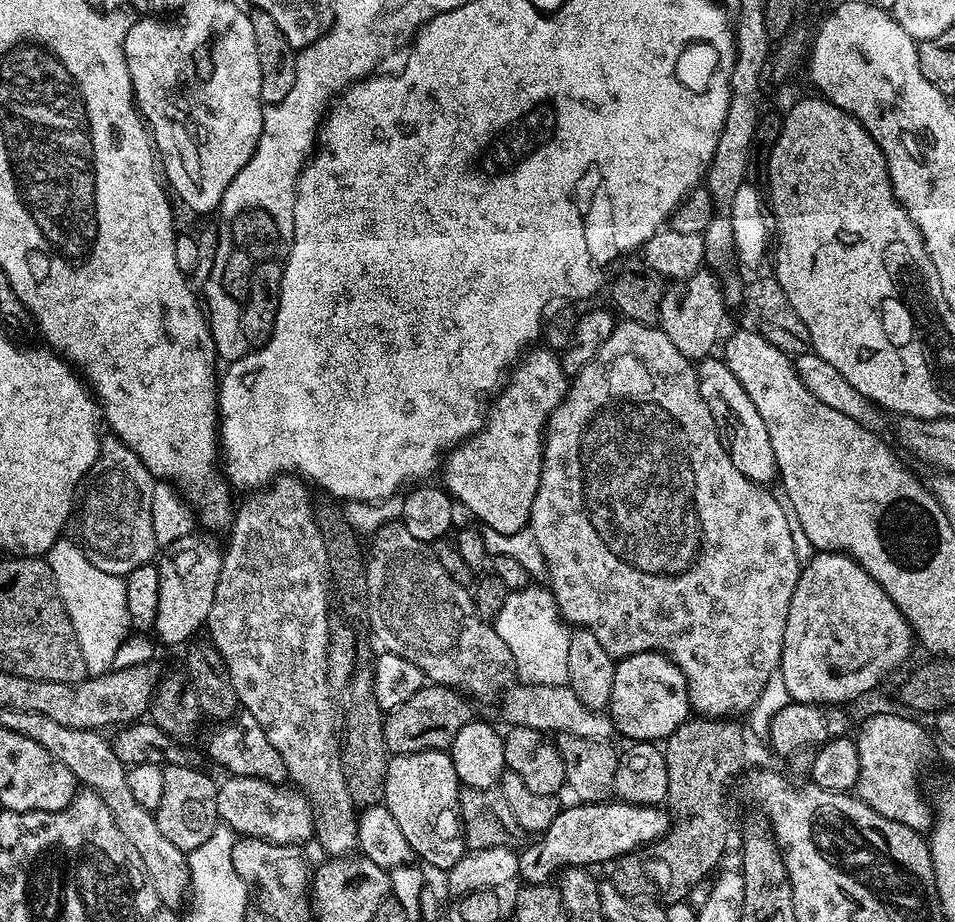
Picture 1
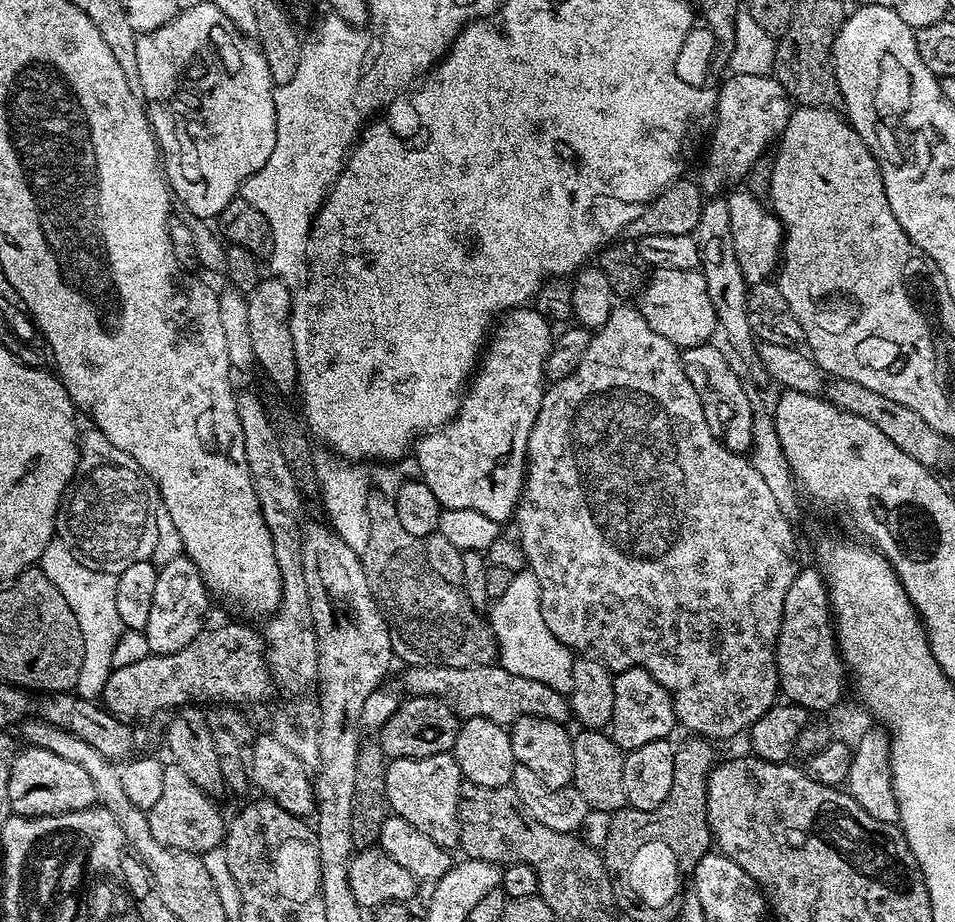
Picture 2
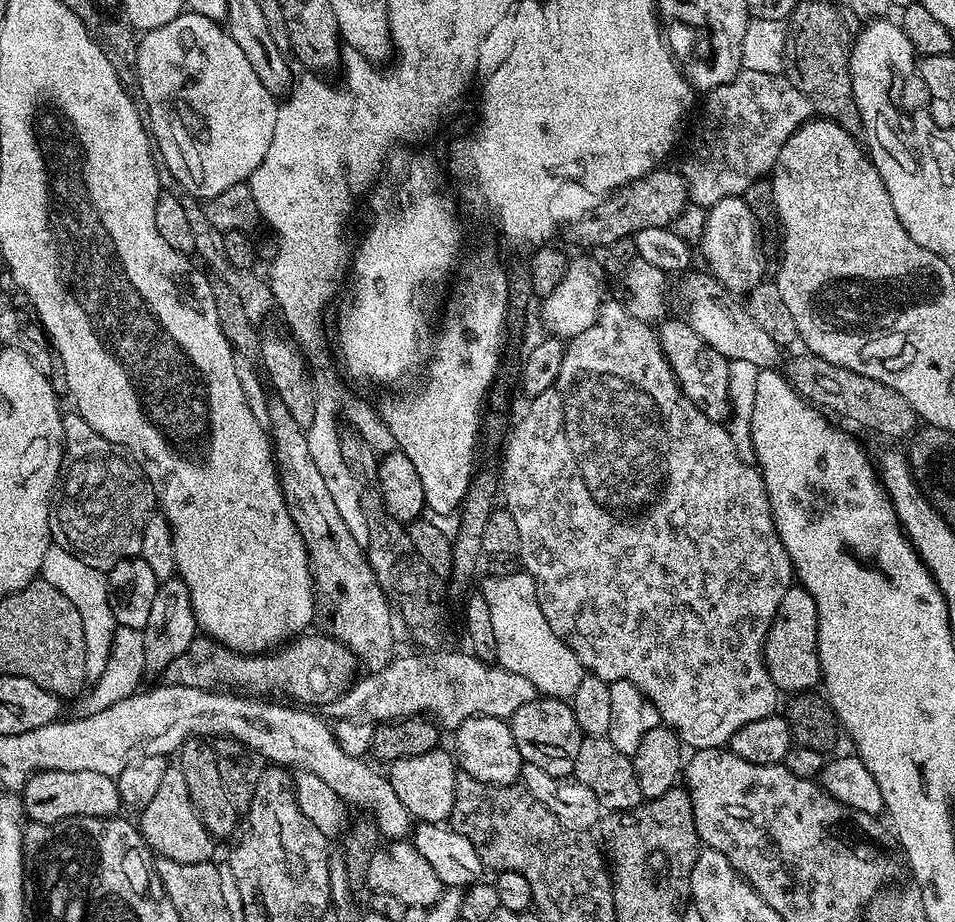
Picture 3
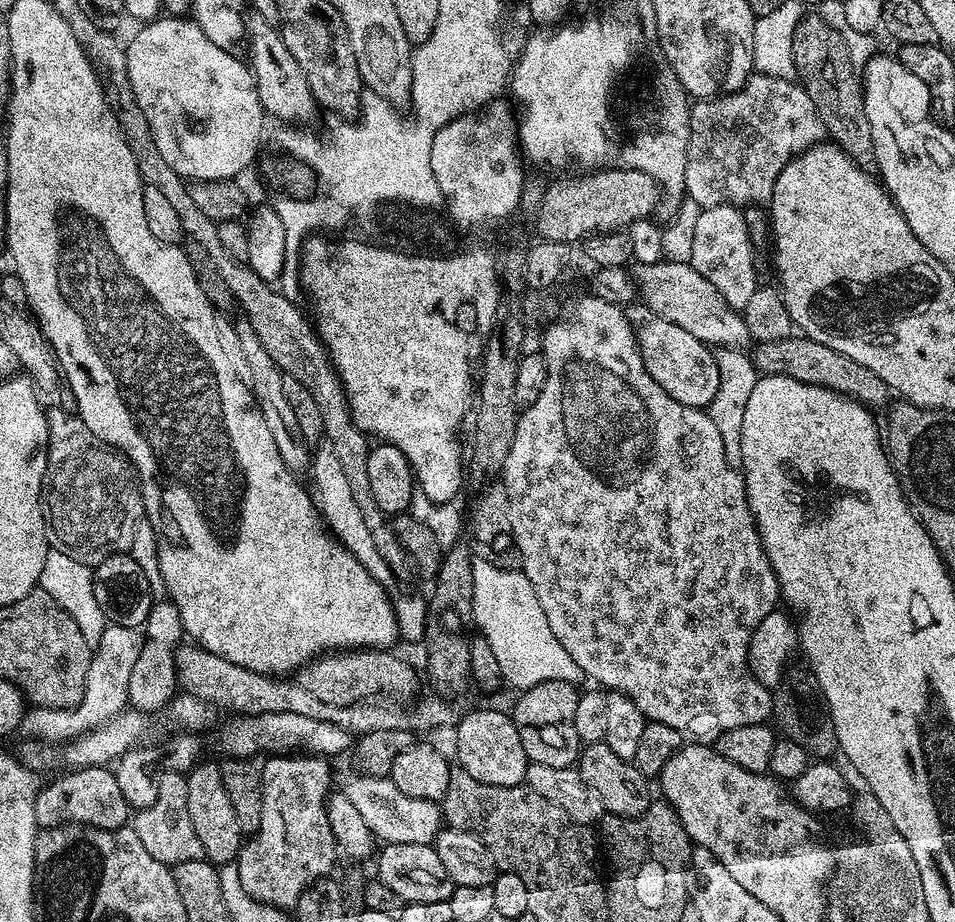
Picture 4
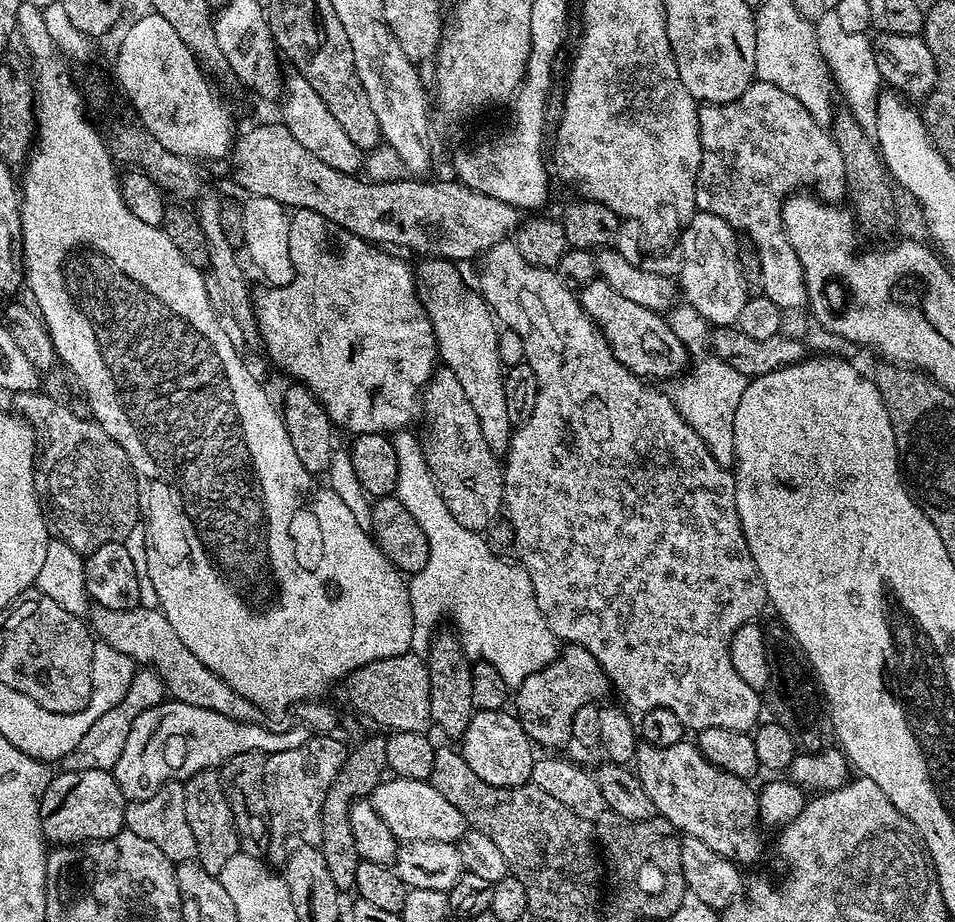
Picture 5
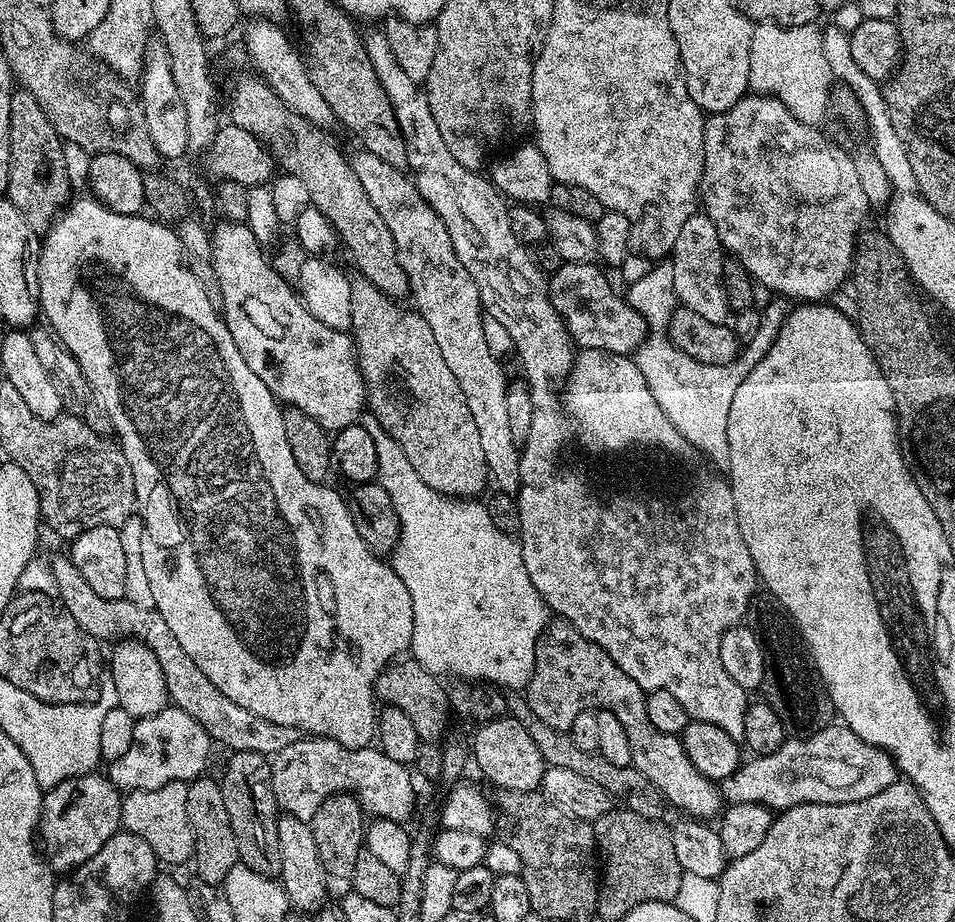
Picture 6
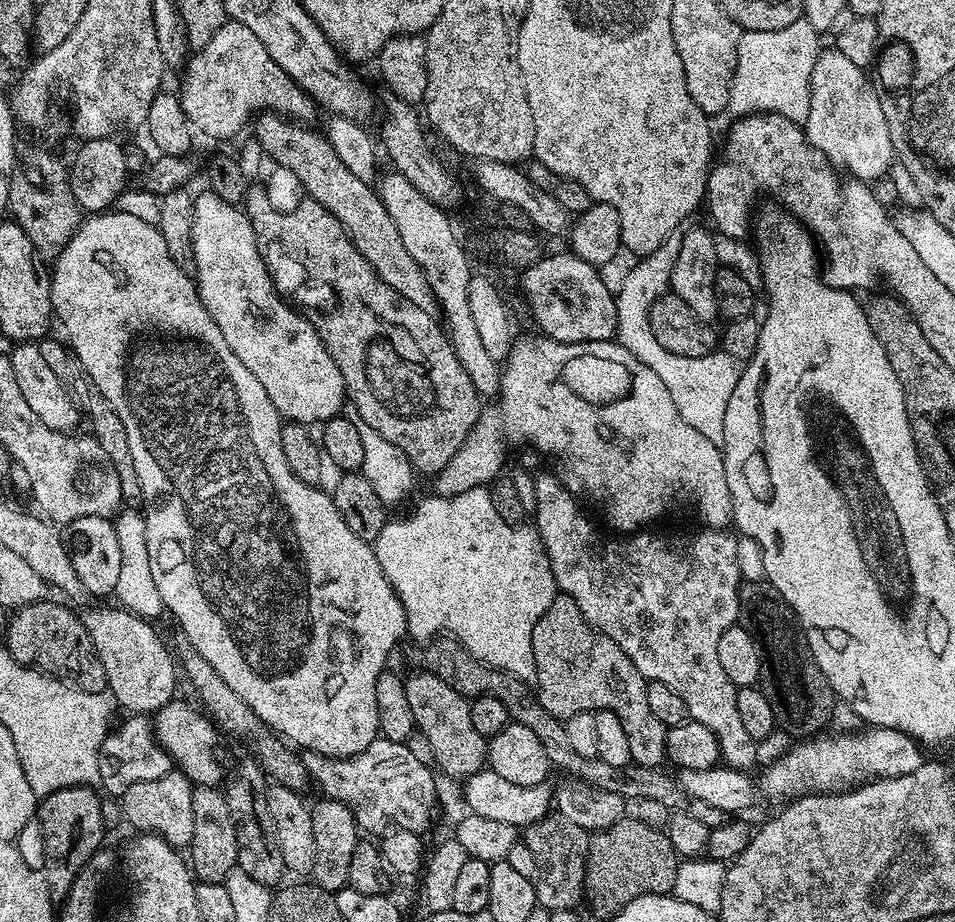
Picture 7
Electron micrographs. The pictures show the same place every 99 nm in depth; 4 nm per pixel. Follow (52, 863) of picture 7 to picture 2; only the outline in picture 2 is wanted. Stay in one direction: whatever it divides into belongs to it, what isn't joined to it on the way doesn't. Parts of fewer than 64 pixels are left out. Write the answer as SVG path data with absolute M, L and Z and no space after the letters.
M25 747L17 751L8 775L8 806L18 816L60 816L97 803L94 781L78 762L50 754L50 750Z

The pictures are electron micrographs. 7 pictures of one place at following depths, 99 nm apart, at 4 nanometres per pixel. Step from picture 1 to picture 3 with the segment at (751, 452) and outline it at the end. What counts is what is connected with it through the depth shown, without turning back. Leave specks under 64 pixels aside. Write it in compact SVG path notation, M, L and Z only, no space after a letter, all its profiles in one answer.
M676 320L673 324L664 322L659 325L658 339L660 349L664 351L664 356L668 359L668 365L672 367L672 374L676 381L680 383L680 388L716 424L724 424L730 416L730 405L728 395L730 394L730 374L728 373L729 361L718 350L714 350L687 322Z

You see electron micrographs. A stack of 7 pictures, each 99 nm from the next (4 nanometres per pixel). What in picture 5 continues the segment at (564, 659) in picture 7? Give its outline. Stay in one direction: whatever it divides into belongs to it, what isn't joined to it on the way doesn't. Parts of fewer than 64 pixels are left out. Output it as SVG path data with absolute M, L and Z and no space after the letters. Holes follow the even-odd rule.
M565 643L556 659L551 660L541 672L530 674L530 678L526 678L515 689L514 712L533 745L540 747L541 744L544 750L560 750L556 748L572 740L574 714L578 714L582 706L603 701L607 692L610 692L608 675L590 650ZM681 742L674 746L637 743L634 771L636 777L642 782L642 790L646 790L646 794L650 794L650 802L654 802L657 813L665 820L670 821L676 827L677 833L706 842L706 846L710 846L710 850L722 854L737 866L759 862L760 855L764 852L763 834L765 835L765 833L758 823L760 815L756 801L757 789L751 788L748 780L715 768L692 742Z

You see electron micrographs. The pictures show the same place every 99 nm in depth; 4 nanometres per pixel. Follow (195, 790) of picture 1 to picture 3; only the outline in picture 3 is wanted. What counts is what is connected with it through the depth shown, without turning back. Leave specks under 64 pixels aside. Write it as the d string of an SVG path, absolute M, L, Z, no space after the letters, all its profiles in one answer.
M178 766L165 767L158 791L154 793L154 798L150 798L146 807L139 809L138 816L140 835L159 859L203 864L213 859L212 851L218 847L217 841L208 833L206 826L202 826L194 810L194 802L190 802L190 789L186 787L186 778Z

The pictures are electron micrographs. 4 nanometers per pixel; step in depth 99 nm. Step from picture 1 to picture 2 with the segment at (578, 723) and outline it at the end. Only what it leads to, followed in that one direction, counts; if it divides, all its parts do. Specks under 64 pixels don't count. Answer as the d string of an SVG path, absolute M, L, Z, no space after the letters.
M495 663L479 664L476 668L413 664L403 670L403 691L408 696L437 696L439 700L445 700L461 718L477 716L495 724L511 726L523 716L537 716L561 722L567 721L570 716L570 705L565 693L550 690L550 686L534 682L534 678L518 678L518 674L510 674L510 670Z

